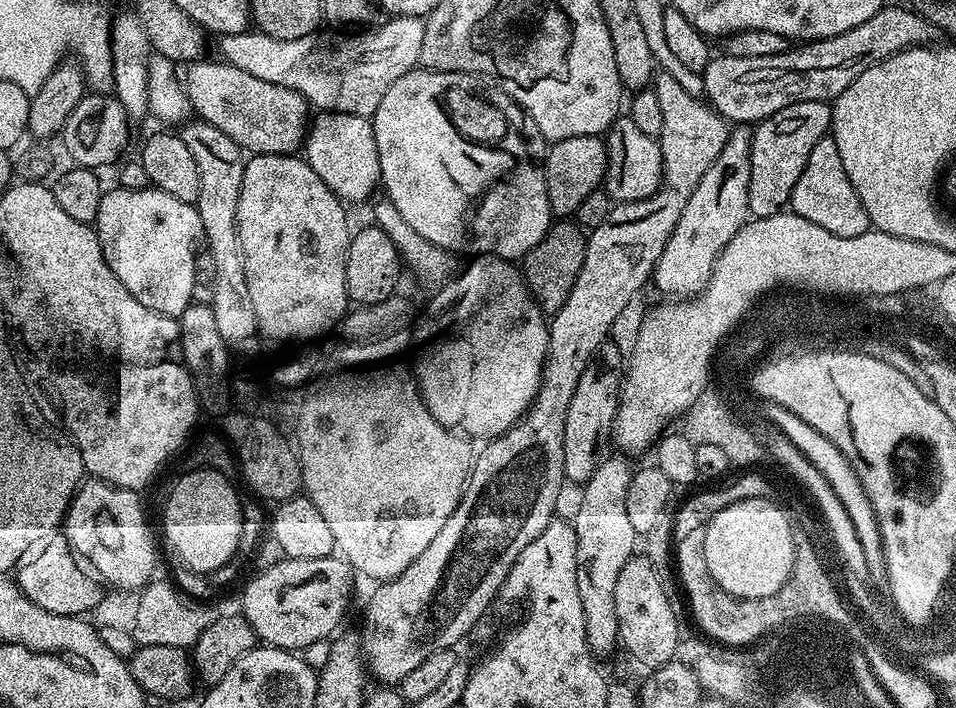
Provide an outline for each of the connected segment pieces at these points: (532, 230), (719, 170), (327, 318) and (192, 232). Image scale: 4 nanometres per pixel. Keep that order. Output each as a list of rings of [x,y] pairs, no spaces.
[[[415,67],[411,72],[402,74],[390,90],[386,90],[378,110],[370,118],[374,126],[374,138],[378,142],[378,162],[380,163],[380,182],[383,195],[392,203],[394,210],[402,214],[402,219],[417,234],[422,234],[426,242],[445,248],[457,254],[495,253],[501,260],[519,261],[547,234],[554,223],[550,198],[548,197],[548,180],[544,176],[546,167],[546,141],[544,135],[534,126],[534,122],[523,108],[512,100],[501,88],[485,82],[481,77],[470,72],[431,72],[428,68]]]
[[[748,126],[733,127],[722,154],[714,158],[714,166],[702,174],[702,182],[690,194],[690,202],[686,202],[686,210],[682,210],[682,218],[678,218],[678,226],[674,226],[674,234],[670,234],[670,242],[666,242],[666,250],[662,250],[652,273],[651,283],[664,295],[661,297],[695,298],[707,286],[724,247],[748,223],[752,133]]]
[[[296,154],[287,156],[249,155],[244,162],[242,194],[238,194],[236,229],[246,266],[246,286],[258,314],[261,341],[272,352],[284,356],[291,348],[320,340],[343,321],[350,308],[346,290],[346,254],[350,239],[345,205],[314,174],[307,160]]]
[[[119,186],[109,187],[98,206],[98,218],[94,225],[96,237],[100,239],[102,254],[114,270],[118,282],[150,310],[179,318],[188,304],[193,303],[196,257],[201,255],[204,244],[202,218],[195,204],[187,204],[166,194],[160,188],[146,187],[142,190],[126,190]]]

